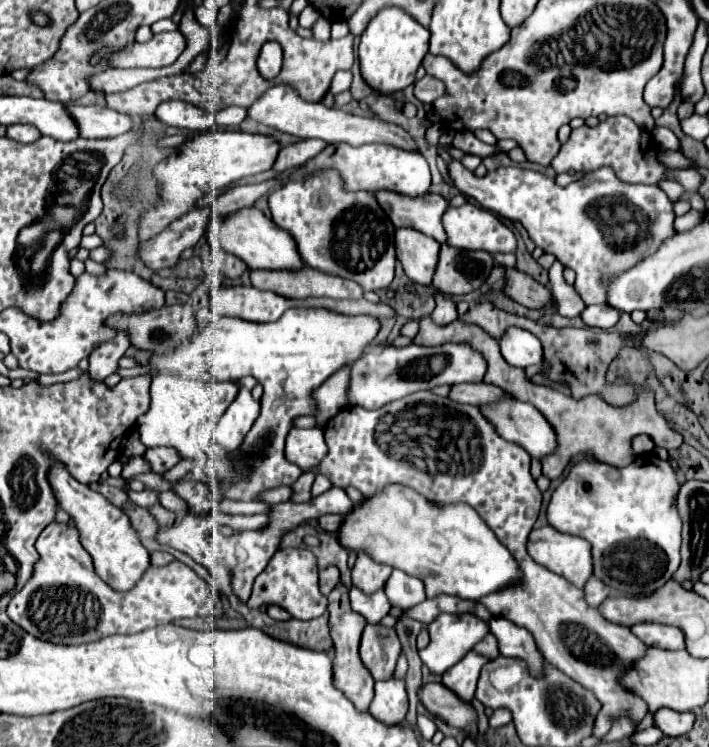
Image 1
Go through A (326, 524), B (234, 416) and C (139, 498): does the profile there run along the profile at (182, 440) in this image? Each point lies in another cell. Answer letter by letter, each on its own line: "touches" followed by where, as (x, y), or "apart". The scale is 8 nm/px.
A: apart
B: touches (230, 403)
C: apart

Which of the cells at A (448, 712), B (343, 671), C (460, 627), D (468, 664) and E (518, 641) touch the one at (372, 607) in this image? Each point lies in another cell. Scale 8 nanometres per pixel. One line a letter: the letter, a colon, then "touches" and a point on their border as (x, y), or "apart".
A: apart
B: touches (354, 609)
C: apart
D: apart
E: apart

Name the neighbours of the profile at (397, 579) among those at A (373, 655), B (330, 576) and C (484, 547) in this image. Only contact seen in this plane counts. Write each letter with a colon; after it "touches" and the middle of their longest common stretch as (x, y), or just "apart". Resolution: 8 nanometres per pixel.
A: apart
B: apart
C: touches (415, 577)

